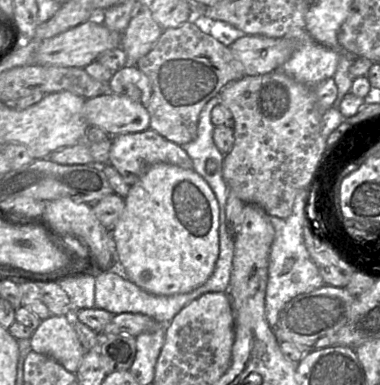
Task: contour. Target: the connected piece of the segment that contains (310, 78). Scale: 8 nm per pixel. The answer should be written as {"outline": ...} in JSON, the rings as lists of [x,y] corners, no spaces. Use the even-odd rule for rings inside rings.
{"outline":[[[292,29],[292,31],[284,35],[284,38],[295,42],[295,50],[291,57],[276,70],[284,72],[295,81],[307,86],[315,86],[316,84],[333,77],[338,92],[337,98],[332,107],[339,108],[344,96],[350,92],[352,82],[355,79],[352,78],[349,71],[353,58],[361,56],[347,54],[341,48],[327,48],[317,43],[305,29]]]}

